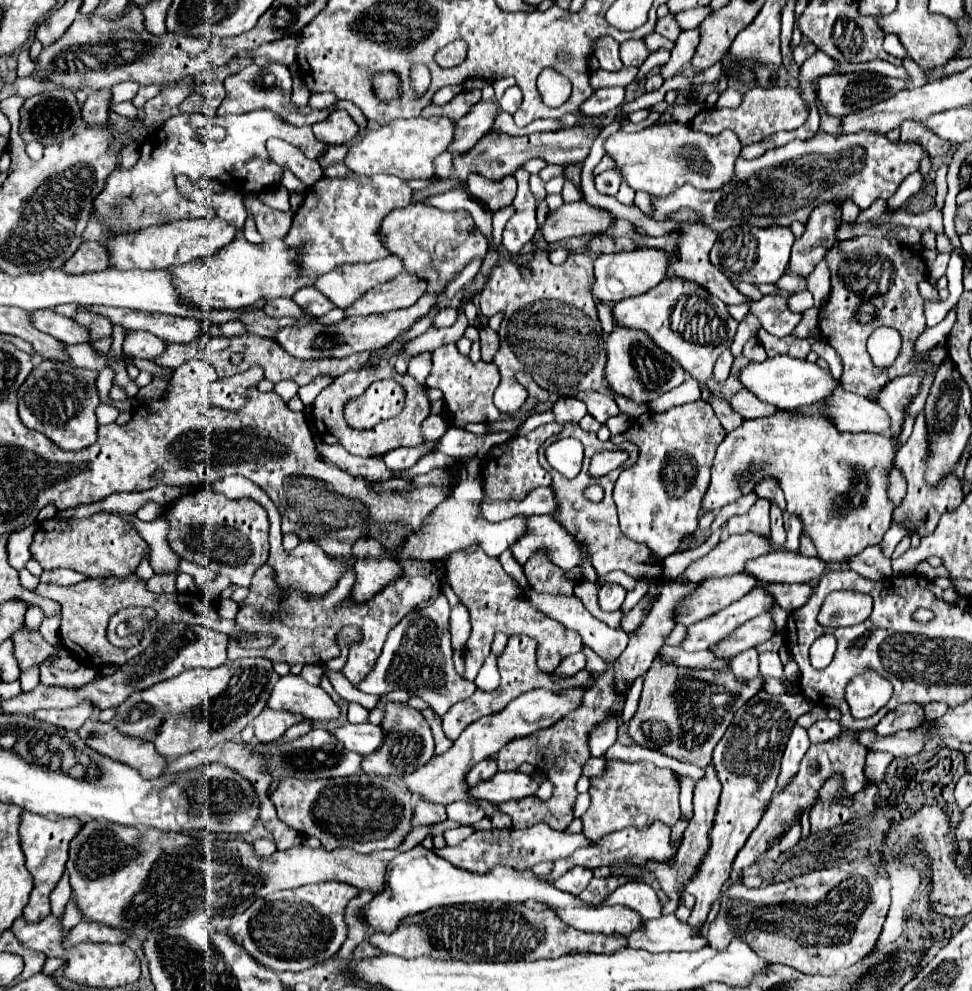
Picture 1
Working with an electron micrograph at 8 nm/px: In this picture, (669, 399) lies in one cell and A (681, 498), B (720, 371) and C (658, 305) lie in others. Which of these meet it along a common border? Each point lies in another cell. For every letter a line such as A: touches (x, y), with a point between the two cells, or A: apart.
A: touches (674, 406)
B: apart
C: touches (694, 378)

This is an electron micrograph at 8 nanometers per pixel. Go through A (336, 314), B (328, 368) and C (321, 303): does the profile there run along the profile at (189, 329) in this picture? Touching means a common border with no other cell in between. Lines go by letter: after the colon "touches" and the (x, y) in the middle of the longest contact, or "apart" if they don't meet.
A: apart
B: touches (184, 343)
C: apart

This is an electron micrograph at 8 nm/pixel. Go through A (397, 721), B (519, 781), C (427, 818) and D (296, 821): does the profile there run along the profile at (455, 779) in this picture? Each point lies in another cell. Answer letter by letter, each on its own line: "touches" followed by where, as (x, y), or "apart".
A: touches (419, 766)
B: touches (471, 794)
C: touches (429, 800)
D: touches (406, 787)

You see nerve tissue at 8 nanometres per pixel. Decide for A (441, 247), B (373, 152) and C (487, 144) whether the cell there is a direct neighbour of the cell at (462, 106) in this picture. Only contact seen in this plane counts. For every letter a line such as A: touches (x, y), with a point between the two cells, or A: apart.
A: apart
B: touches (438, 115)
C: apart

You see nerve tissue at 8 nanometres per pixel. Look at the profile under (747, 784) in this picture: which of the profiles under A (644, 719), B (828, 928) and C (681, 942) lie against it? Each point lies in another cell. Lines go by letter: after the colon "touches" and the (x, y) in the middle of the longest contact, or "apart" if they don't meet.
A: touches (730, 723)
B: touches (721, 889)
C: touches (693, 926)

